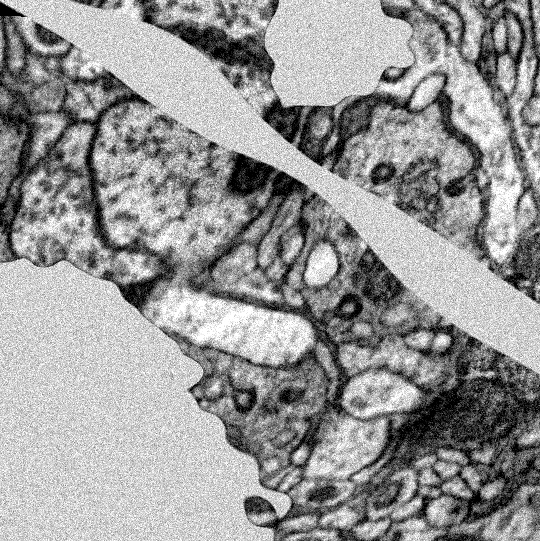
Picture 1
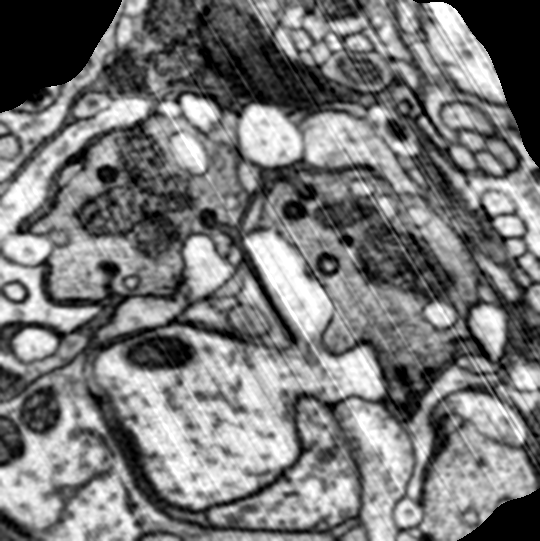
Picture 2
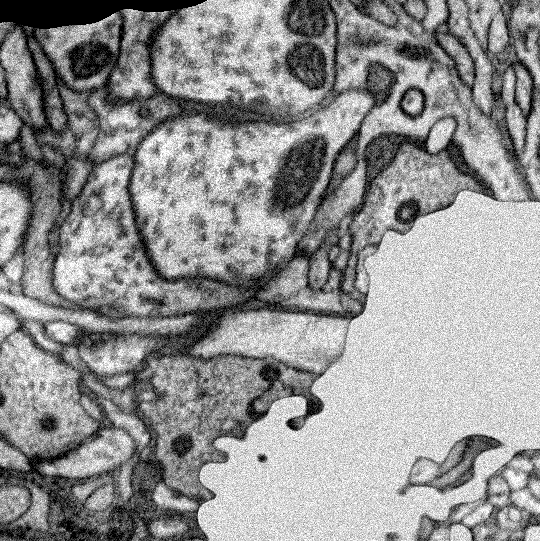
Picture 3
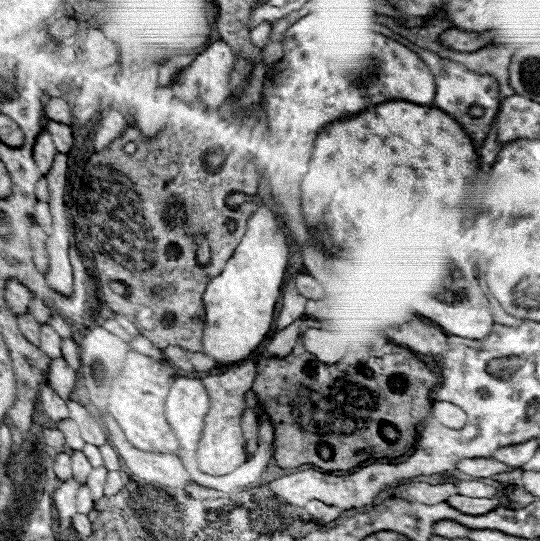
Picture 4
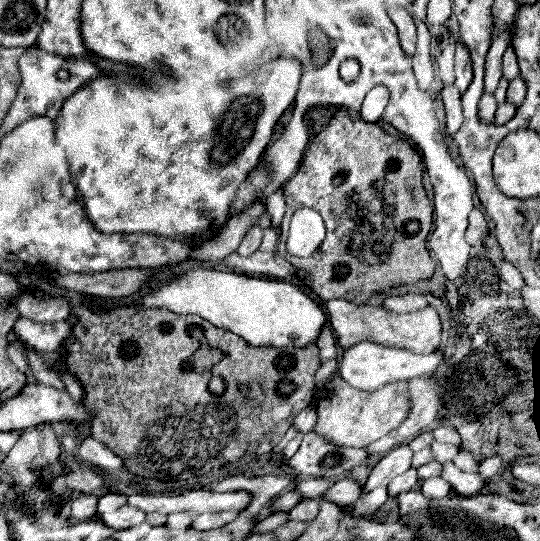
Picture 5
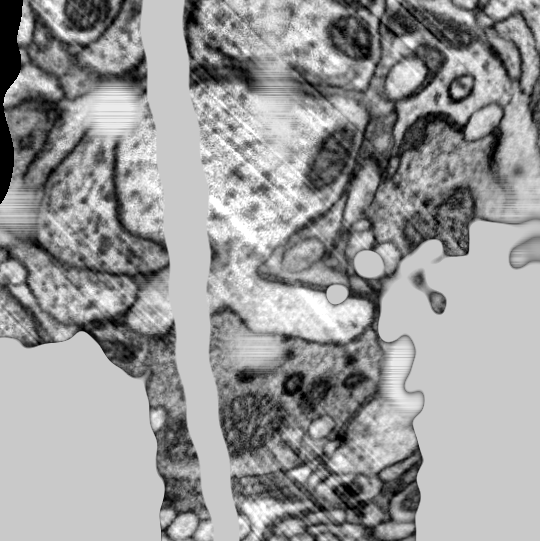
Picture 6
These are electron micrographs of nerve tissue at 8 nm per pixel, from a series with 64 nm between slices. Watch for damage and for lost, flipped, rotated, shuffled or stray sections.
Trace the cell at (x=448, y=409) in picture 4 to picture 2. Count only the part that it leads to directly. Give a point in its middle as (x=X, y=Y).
(x=25, y=247)

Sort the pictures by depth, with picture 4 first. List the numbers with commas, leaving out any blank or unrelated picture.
4, 5, 3, 1, 6, 2

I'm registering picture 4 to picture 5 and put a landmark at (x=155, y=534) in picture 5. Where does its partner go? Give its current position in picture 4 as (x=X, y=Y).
(x=27, y=184)

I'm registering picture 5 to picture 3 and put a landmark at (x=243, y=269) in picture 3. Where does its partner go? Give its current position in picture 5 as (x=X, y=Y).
(x=176, y=228)

